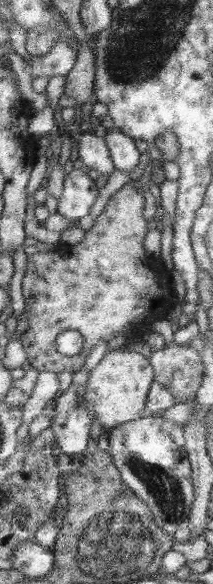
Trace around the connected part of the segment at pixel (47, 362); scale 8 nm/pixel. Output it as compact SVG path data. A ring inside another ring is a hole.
M128 182L124 186L122 186L117 192L115 192L108 200L106 206L104 207L103 212L96 217L96 220L93 223L93 226L86 231L87 234L85 238L78 243L78 245L70 246L70 251L68 253L56 253L55 251L48 252L36 252L35 254L30 254L27 260L27 269L24 273L22 279L22 293L24 295L24 303L26 308L25 317L29 322L27 330L23 332L20 337L23 342L23 347L26 349L29 358L30 366L38 371L38 372L53 372L53 373L62 373L69 372L74 374L80 370L84 369L84 365L86 365L86 361L88 361L88 357L92 355L94 348L96 345L100 345L102 341L109 341L118 336L118 333L123 332L124 337L128 338L128 335L125 332L133 326L137 322L142 322L142 319L146 315L148 315L152 311L152 319L156 319L156 309L158 309L158 299L162 301L162 297L166 294L166 301L168 301L168 305L166 305L166 315L168 315L168 311L172 309L172 303L174 303L174 295L172 293L171 283L168 278L165 277L167 271L165 267L162 265L162 262L159 261L158 258L155 258L152 255L148 255L146 249L144 249L144 237L146 237L146 233L150 231L152 228L148 227L148 220L144 219L144 209L146 209L146 199L144 199L144 195L140 190L136 188L135 182ZM74 330L79 331L84 335L84 349L78 353L78 355L74 355L74 357L66 357L66 355L62 355L62 353L58 353L58 347L56 347L56 340L58 340L58 335L60 335L63 331Z

